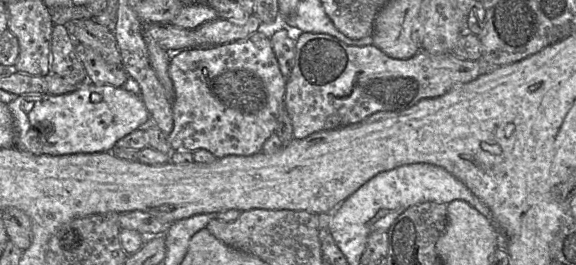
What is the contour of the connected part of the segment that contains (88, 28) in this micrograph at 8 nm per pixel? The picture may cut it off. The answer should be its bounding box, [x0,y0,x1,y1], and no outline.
[66,19,122,65]

